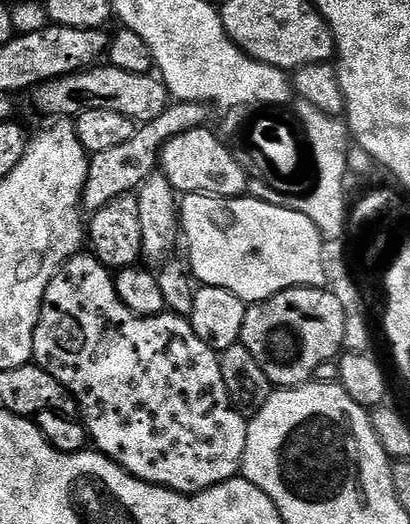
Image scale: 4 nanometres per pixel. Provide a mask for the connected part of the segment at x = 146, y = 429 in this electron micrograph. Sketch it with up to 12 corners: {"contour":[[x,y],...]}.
{"contour":[[80,254],[34,363],[94,451],[195,496],[249,420],[190,319],[133,314]]}

